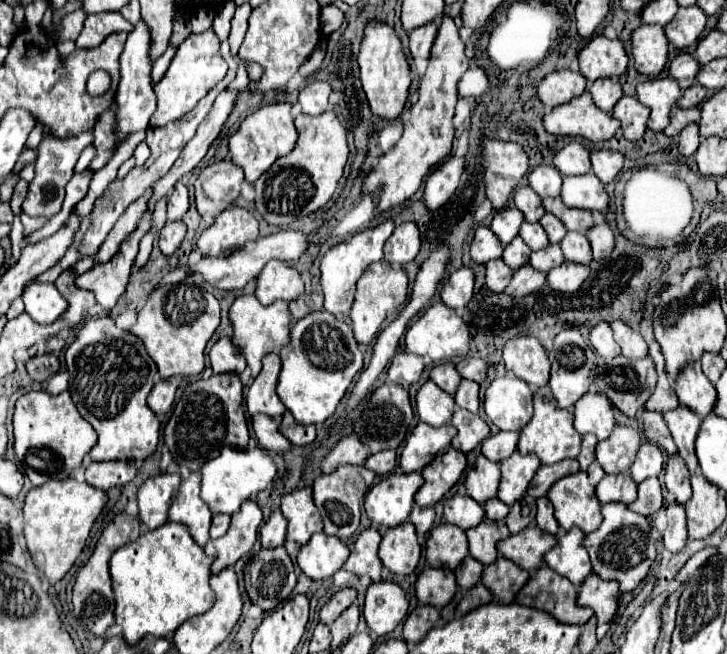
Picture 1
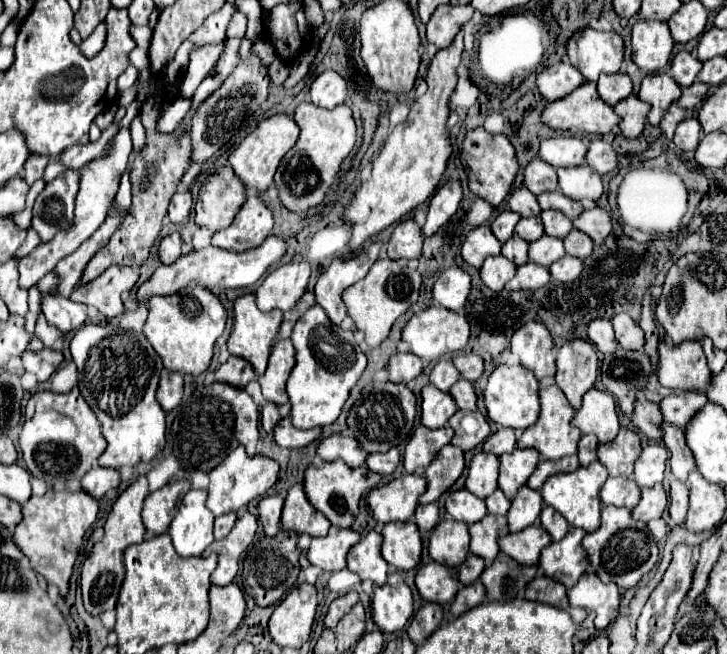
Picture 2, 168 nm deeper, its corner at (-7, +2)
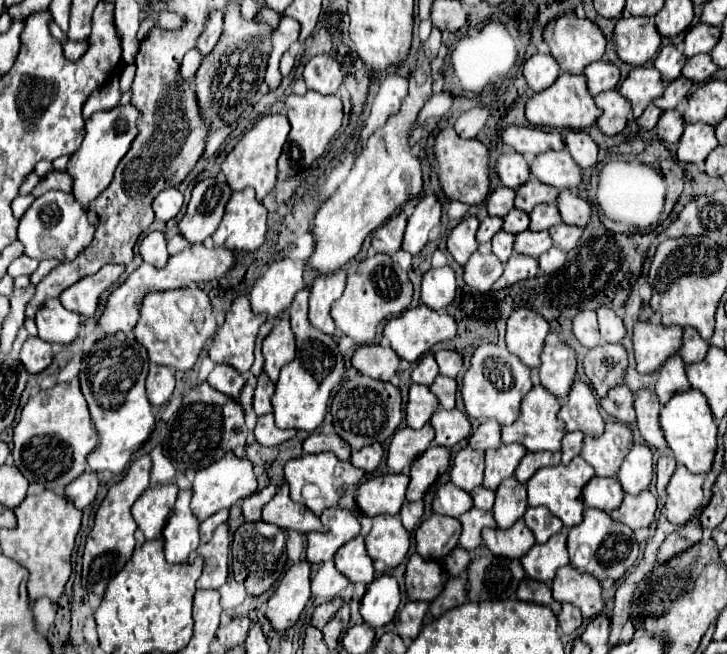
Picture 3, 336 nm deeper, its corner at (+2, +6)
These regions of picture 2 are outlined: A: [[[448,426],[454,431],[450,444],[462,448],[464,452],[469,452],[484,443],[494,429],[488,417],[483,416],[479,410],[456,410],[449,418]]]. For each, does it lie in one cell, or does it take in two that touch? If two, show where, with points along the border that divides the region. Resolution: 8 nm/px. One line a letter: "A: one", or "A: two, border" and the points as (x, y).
A: one

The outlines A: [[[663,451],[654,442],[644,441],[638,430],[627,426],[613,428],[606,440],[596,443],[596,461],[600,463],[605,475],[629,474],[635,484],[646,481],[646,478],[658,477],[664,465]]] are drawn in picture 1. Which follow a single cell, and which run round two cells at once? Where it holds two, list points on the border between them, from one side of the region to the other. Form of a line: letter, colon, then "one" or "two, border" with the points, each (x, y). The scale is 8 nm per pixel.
A: two, border (644, 441), (637, 450), (629, 473)

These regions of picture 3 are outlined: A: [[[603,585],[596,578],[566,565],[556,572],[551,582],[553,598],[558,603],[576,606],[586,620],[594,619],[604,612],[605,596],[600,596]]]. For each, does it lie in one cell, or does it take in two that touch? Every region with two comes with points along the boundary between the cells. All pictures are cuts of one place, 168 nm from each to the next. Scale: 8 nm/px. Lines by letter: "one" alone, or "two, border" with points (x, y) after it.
A: one

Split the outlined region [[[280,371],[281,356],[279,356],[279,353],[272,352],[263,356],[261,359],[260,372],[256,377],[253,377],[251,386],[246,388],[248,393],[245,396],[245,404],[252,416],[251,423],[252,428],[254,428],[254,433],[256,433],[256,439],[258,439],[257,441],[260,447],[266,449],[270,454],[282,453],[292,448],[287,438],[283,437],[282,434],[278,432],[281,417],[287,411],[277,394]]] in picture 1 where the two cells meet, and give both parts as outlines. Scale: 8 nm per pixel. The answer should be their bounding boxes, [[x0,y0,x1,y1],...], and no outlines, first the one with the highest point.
[[245,352,286,417],[251,413,292,454]]

